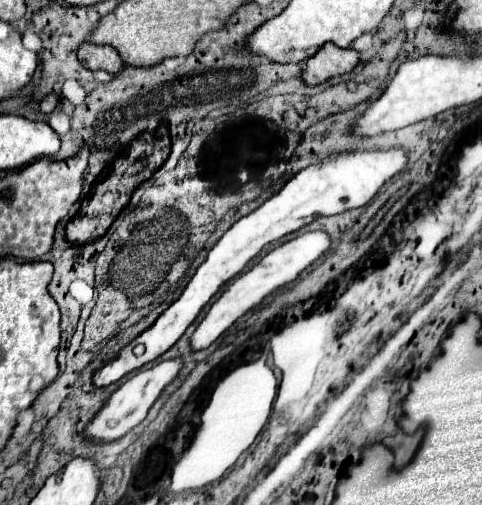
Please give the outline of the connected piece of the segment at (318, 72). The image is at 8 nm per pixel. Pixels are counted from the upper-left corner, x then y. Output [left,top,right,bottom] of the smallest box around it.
[303,44,359,86]

